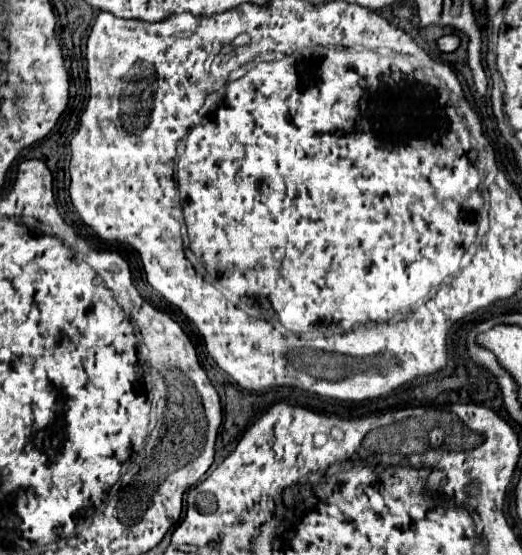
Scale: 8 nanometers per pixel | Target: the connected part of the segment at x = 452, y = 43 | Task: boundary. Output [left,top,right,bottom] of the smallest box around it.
[437,34,461,52]

